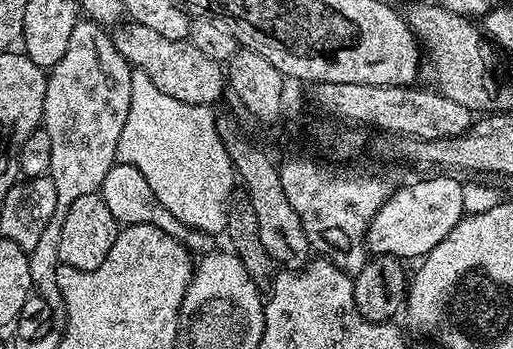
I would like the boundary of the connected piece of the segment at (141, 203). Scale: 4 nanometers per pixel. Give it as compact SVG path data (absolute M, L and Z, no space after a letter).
M119 161L112 165L110 171L106 173L106 179L100 188L103 201L110 208L111 214L116 221L122 225L153 225L160 231L165 231L166 235L178 239L189 252L196 255L203 255L215 250L215 236L211 233L200 232L182 223L180 219L174 217L170 211L159 202L158 197L150 188L150 183L146 182L142 173L136 167L129 164L122 164Z

